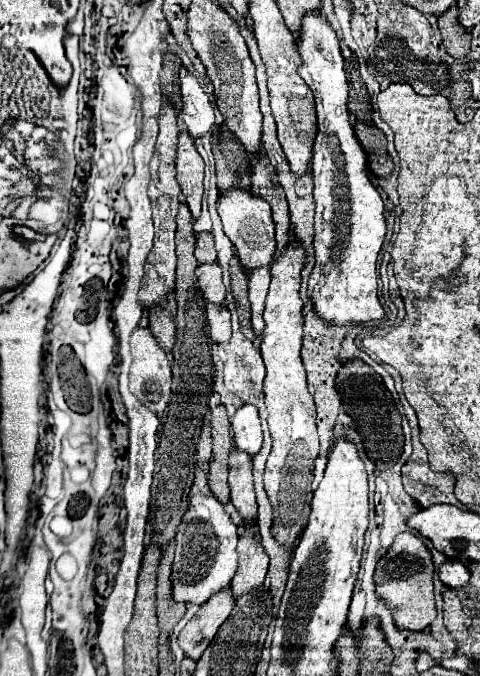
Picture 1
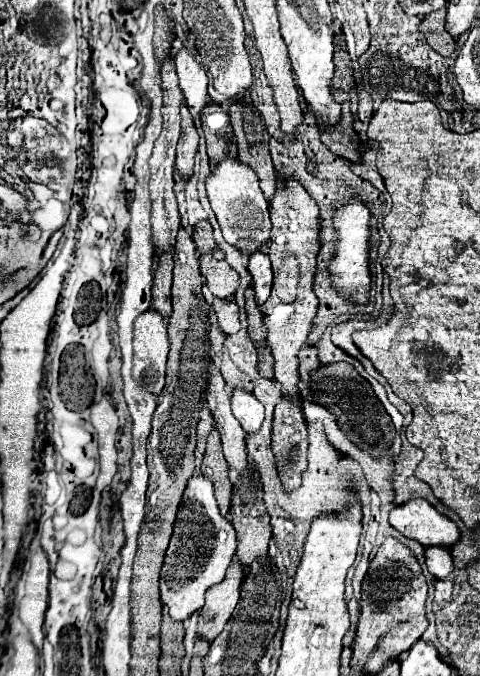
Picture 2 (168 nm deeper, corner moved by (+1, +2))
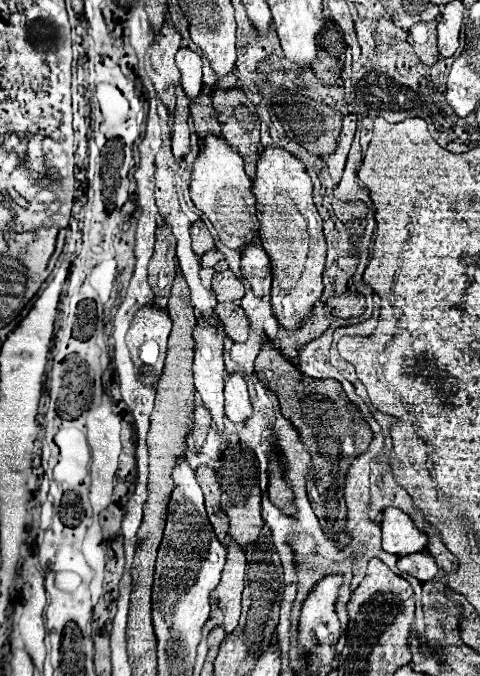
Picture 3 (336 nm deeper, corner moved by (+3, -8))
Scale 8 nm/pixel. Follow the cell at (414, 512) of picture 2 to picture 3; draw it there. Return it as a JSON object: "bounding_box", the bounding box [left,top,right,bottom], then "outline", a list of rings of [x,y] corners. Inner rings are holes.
{"bounding_box":[380,507,426,557],"outline":[[[386,507],[384,517],[380,521],[382,527],[382,549],[386,553],[394,553],[398,557],[410,555],[426,549],[426,535],[416,529],[412,519],[404,515],[404,511],[396,507]]]}

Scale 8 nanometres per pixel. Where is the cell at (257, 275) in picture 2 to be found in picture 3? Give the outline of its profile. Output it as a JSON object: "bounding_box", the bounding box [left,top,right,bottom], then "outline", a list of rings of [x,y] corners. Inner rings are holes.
{"bounding_box":[242,245,272,297],"outline":[[[248,245],[242,251],[242,273],[250,281],[256,297],[264,297],[270,293],[272,283],[272,267],[266,251],[258,245]]]}

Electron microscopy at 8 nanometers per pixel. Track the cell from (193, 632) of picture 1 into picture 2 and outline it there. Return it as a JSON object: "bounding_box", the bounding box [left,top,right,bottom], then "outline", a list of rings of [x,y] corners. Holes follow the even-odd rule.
{"bounding_box":[198,563,244,641],"outline":[[[232,563],[226,571],[226,579],[218,585],[212,585],[206,591],[206,605],[198,611],[198,637],[214,641],[214,637],[224,629],[230,619],[238,599],[240,583],[244,579],[244,569],[240,563]]]}

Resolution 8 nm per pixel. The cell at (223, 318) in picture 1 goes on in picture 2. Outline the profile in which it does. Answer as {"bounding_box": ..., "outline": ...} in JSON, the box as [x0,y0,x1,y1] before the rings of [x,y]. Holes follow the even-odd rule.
{"bounding_box":[212,299,240,335],"outline":[[[214,299],[212,309],[216,311],[218,325],[224,335],[232,335],[240,329],[240,319],[238,319],[238,305],[228,299]]]}

